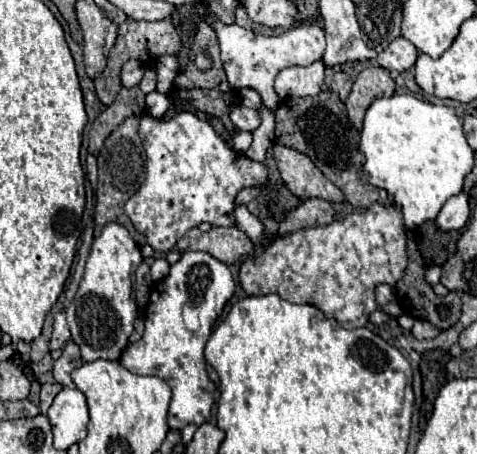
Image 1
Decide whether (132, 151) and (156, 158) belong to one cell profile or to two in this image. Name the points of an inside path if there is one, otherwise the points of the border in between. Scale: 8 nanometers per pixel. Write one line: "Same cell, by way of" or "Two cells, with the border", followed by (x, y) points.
Two cells, with the border (140, 117), (138, 135), (144, 148), (146, 176), (142, 186), (127, 200), (124, 211), (131, 219), (135, 230), (145, 237)

